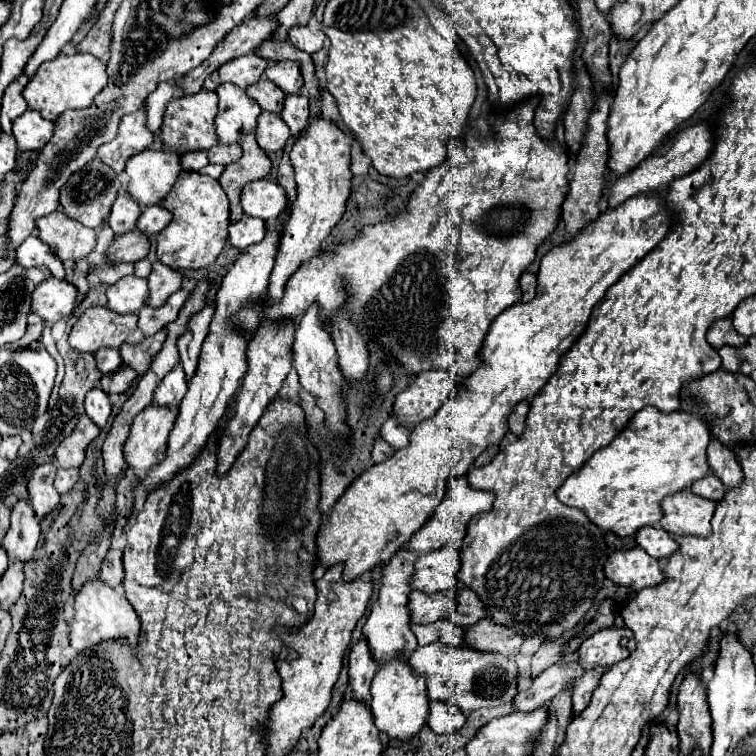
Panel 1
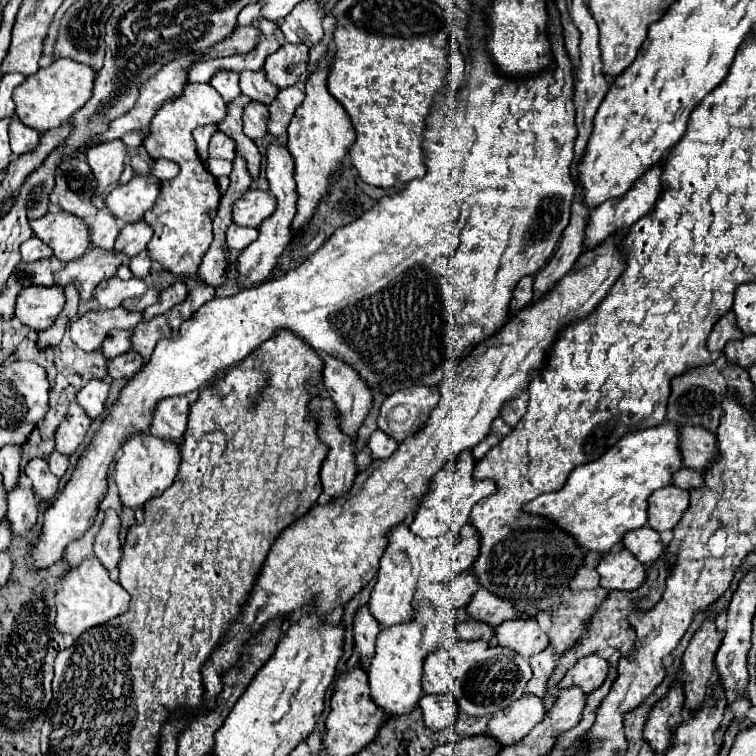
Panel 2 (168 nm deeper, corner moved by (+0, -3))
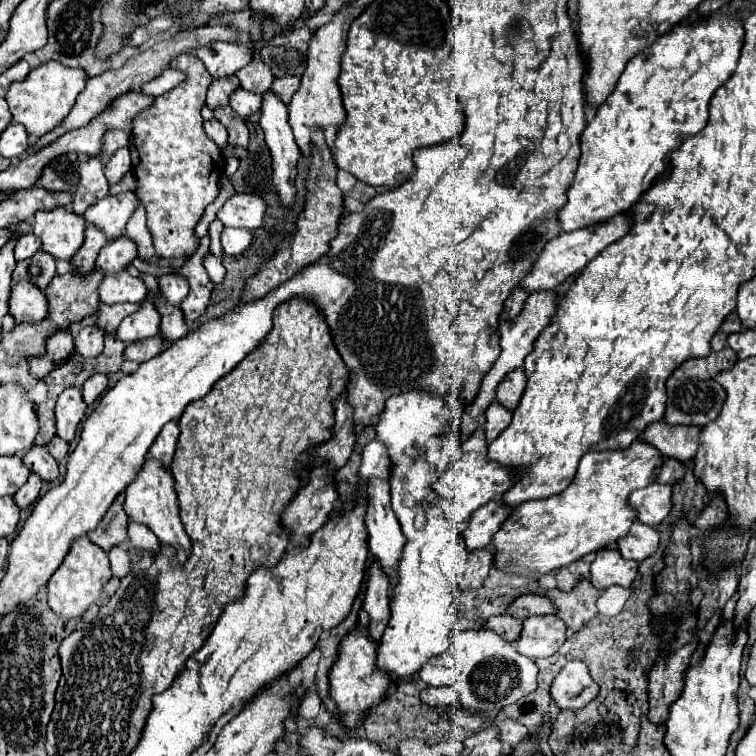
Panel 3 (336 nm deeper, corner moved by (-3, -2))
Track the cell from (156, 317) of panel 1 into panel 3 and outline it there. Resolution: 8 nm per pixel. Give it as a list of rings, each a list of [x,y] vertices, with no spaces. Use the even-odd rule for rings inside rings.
[[[168,273],[168,275],[162,275],[158,279],[158,285],[162,289],[162,295],[168,303],[174,303],[174,305],[180,305],[182,299],[188,295],[188,281],[186,277],[178,275],[178,273]]]

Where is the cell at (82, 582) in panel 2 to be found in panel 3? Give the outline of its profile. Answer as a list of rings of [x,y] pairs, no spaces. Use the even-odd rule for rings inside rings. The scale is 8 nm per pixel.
[[[86,535],[72,541],[68,555],[64,557],[62,565],[56,569],[56,573],[46,583],[48,589],[48,605],[50,609],[60,615],[62,619],[82,617],[82,613],[102,599],[102,587],[112,577],[110,563],[106,551],[102,551],[98,545],[94,545]]]

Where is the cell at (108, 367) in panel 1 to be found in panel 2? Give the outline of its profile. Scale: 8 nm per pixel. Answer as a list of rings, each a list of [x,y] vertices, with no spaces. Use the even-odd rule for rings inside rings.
[[[111,332],[111,336],[107,336],[107,340],[101,346],[101,352],[107,360],[113,360],[115,356],[121,356],[125,352],[131,350],[131,334],[129,332]]]

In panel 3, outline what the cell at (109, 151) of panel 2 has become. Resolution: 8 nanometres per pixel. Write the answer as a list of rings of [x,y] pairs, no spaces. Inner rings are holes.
[[[98,157],[78,163],[78,185],[74,191],[72,209],[76,215],[82,215],[86,207],[94,205],[98,199],[108,195],[108,181],[104,177],[104,165]]]

